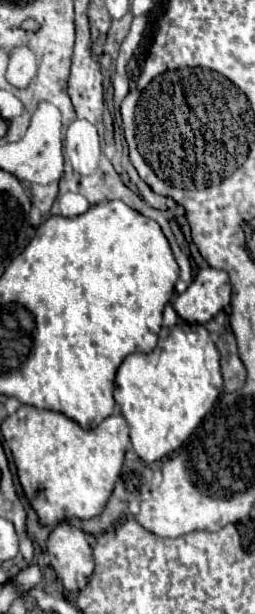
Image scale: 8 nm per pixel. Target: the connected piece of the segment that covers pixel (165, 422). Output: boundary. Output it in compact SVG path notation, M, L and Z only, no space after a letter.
M176 324L160 330L158 346L150 354L130 354L116 372L114 400L130 426L136 454L152 464L188 444L188 436L222 394L220 354L202 324Z

